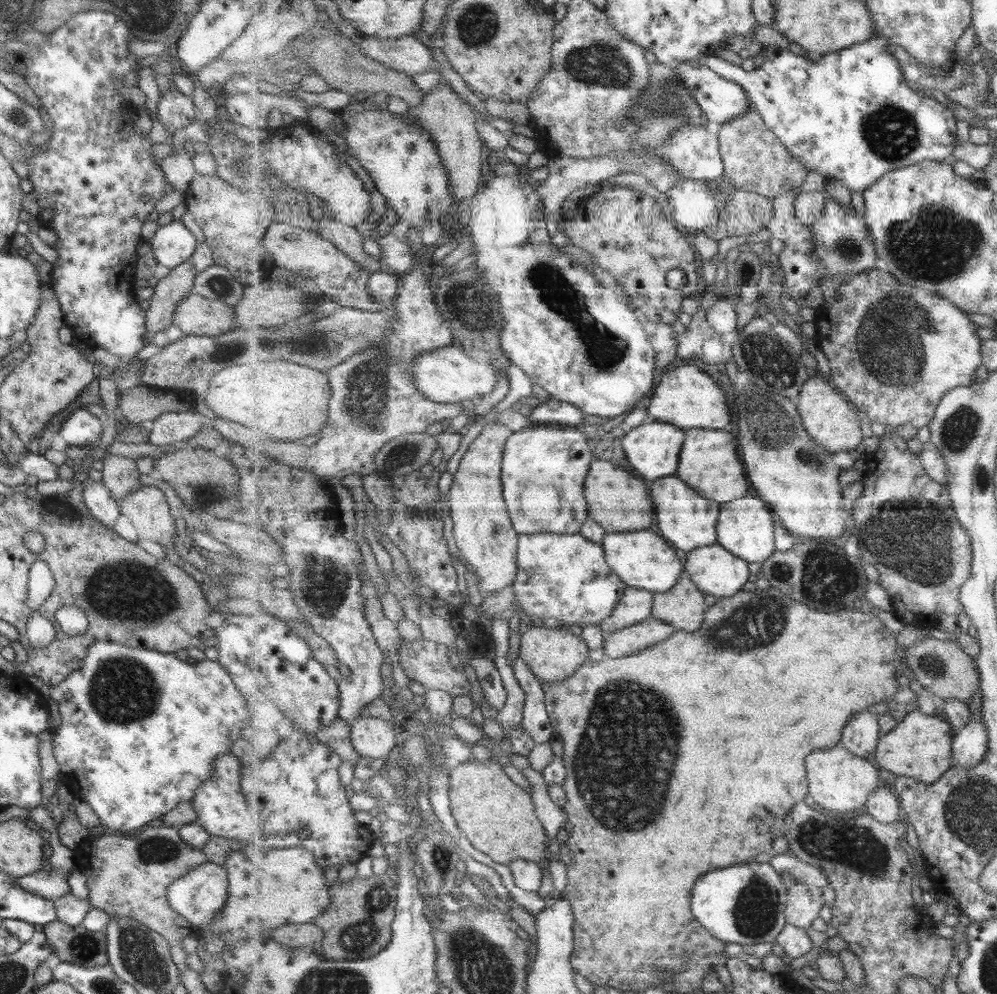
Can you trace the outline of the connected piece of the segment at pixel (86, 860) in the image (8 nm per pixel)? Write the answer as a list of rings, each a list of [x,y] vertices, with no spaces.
[[[147,827],[141,834],[115,836],[102,834],[85,838],[85,844],[77,848],[74,863],[85,875],[88,889],[89,906],[105,912],[109,918],[133,918],[152,932],[157,932],[170,946],[171,961],[177,967],[177,973],[187,969],[187,954],[181,944],[186,937],[195,936],[195,930],[167,903],[167,885],[182,877],[189,869],[204,863],[205,855],[193,850],[178,835],[173,827]]]

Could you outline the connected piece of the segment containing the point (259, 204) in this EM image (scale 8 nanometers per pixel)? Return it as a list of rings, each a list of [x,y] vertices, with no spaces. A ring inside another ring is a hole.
[[[196,174],[184,192],[186,209],[201,229],[212,250],[212,264],[226,268],[242,286],[269,280],[276,269],[273,255],[264,243],[265,232],[273,225],[273,207],[261,190],[239,192],[224,174]]]

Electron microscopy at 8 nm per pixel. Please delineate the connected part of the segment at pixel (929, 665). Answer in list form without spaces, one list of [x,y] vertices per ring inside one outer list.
[[[927,636],[922,641],[912,645],[904,654],[904,665],[916,682],[927,688],[944,702],[951,699],[971,700],[980,688],[980,673],[969,654],[963,651],[959,639],[939,640]]]

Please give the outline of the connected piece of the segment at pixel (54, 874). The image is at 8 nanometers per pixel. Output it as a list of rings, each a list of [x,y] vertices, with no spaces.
[[[53,870],[29,873],[16,879],[16,885],[19,889],[43,899],[50,901],[65,894],[69,894],[69,886],[66,881],[66,875]]]

